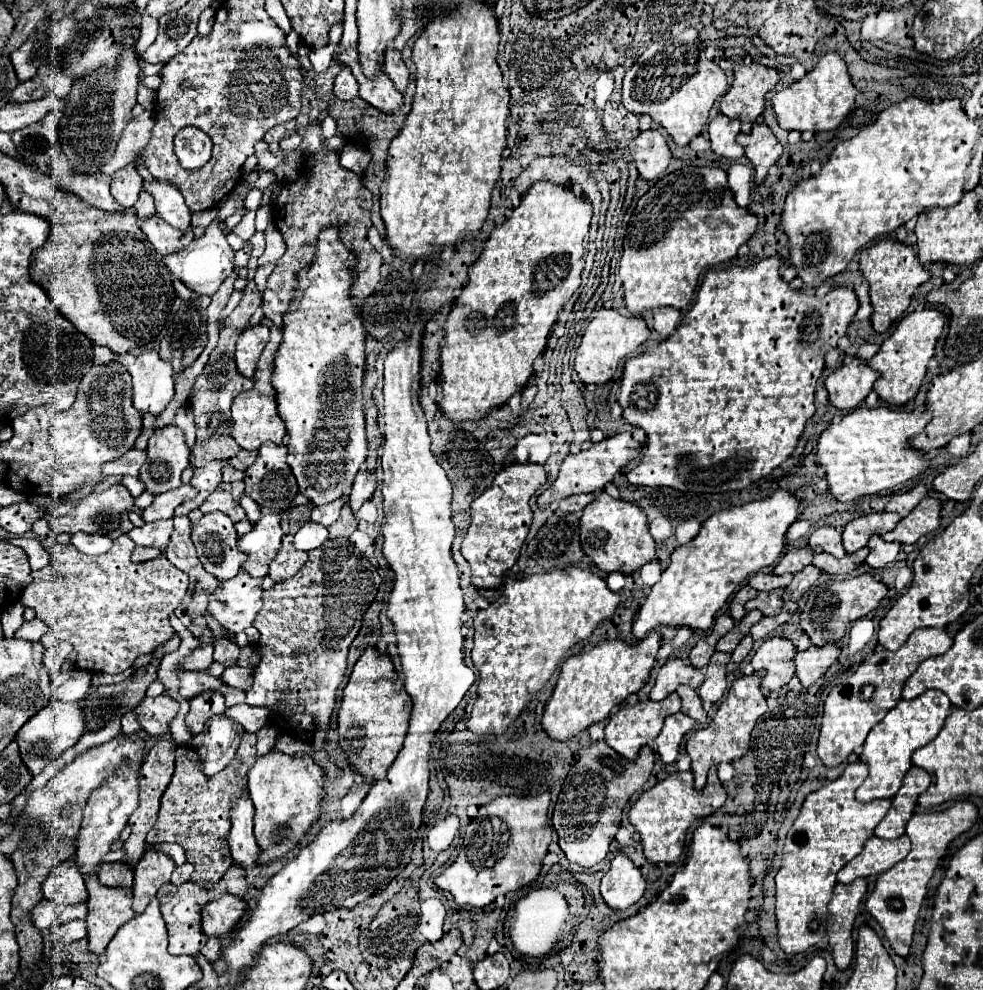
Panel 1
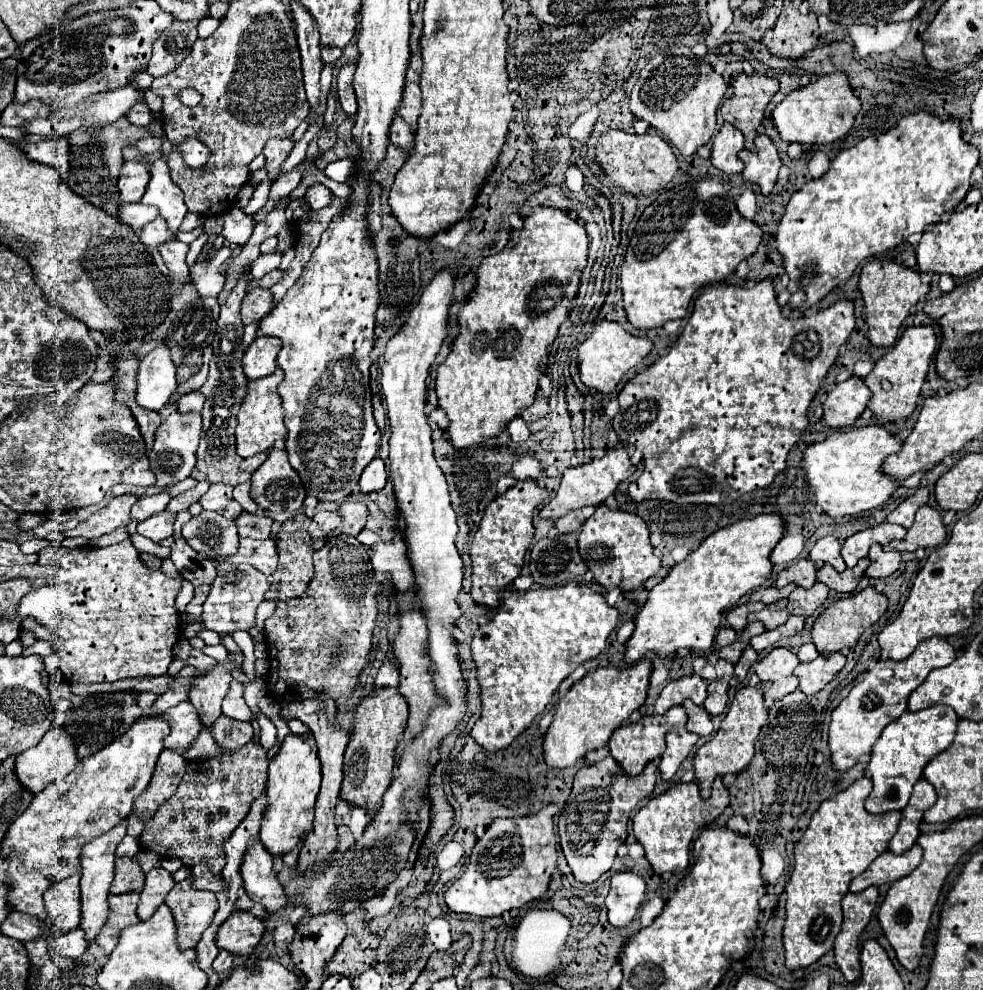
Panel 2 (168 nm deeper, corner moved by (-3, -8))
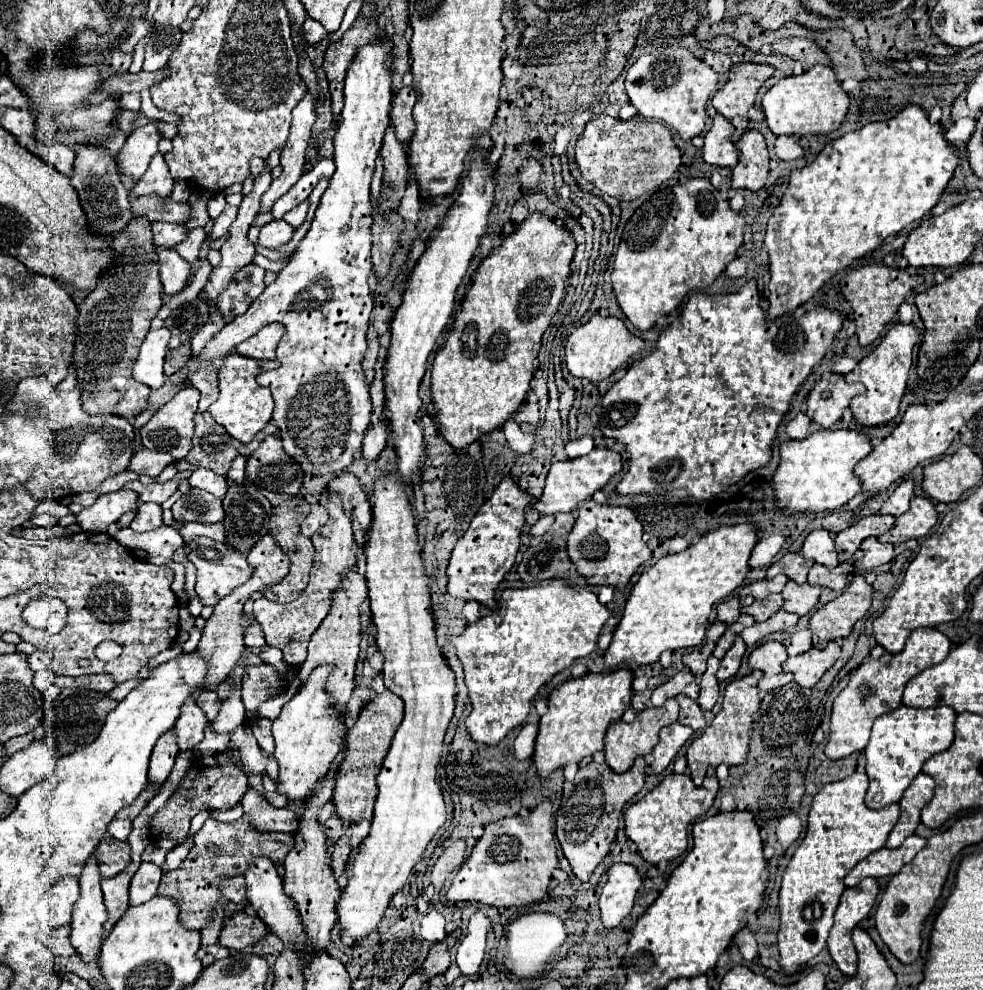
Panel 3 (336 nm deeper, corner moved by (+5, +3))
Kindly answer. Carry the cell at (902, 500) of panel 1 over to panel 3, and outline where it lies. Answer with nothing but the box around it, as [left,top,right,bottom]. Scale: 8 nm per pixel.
[879,480,913,516]

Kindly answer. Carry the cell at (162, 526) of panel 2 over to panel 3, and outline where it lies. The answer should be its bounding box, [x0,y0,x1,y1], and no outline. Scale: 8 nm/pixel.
[129,504,163,532]

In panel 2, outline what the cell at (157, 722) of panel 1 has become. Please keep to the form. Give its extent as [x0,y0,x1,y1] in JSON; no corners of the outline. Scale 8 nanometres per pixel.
[165,701,205,755]

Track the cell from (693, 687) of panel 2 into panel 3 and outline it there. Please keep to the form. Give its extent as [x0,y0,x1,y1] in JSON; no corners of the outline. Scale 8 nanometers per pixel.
[649,668,699,706]

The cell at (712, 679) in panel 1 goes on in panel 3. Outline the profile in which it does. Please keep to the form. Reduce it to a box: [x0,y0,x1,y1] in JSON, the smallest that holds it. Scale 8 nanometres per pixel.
[697,656,721,710]

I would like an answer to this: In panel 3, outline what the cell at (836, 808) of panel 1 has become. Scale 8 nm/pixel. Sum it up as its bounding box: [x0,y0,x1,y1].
[777,772,899,974]

